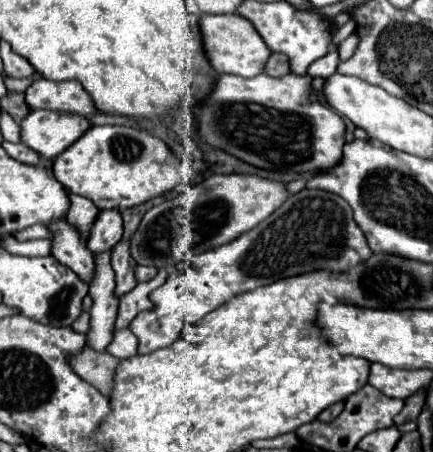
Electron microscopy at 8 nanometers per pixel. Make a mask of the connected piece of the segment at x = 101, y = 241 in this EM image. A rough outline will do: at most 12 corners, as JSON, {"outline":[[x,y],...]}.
{"outline":[[100,210],[88,248],[112,250],[122,238],[118,210]]}

